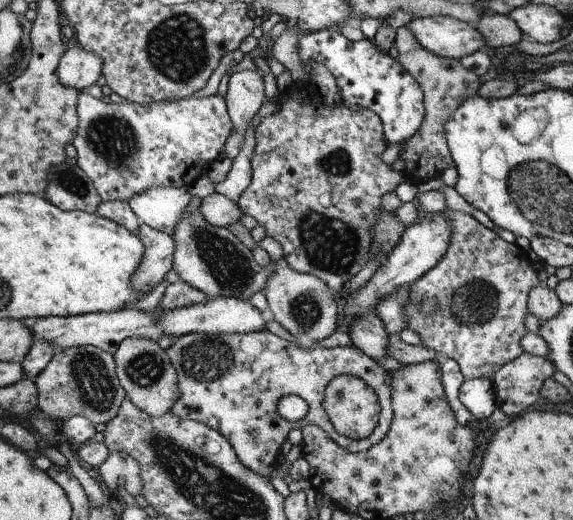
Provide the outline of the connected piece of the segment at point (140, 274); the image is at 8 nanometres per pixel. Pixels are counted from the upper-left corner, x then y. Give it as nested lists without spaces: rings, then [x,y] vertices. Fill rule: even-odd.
[[[140,223],[137,230],[144,243],[144,260],[132,278],[132,286],[138,292],[138,298],[144,298],[173,269],[174,248],[172,236]]]

